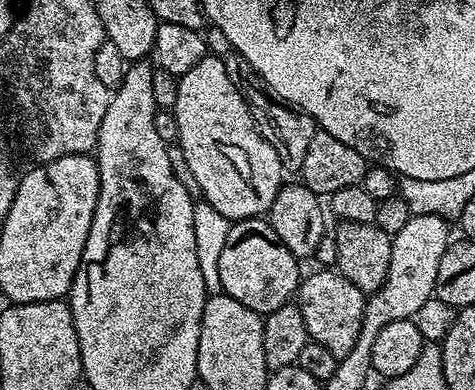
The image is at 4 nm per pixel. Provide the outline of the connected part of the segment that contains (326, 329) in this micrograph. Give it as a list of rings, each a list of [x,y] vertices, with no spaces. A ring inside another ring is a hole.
[[[322,267],[317,271],[319,273],[310,273],[307,277],[305,274],[301,278],[296,304],[300,315],[304,315],[304,327],[308,327],[310,339],[341,358],[348,355],[360,336],[368,297],[360,291],[360,287],[356,287],[356,283],[348,283],[348,279],[333,268]]]

